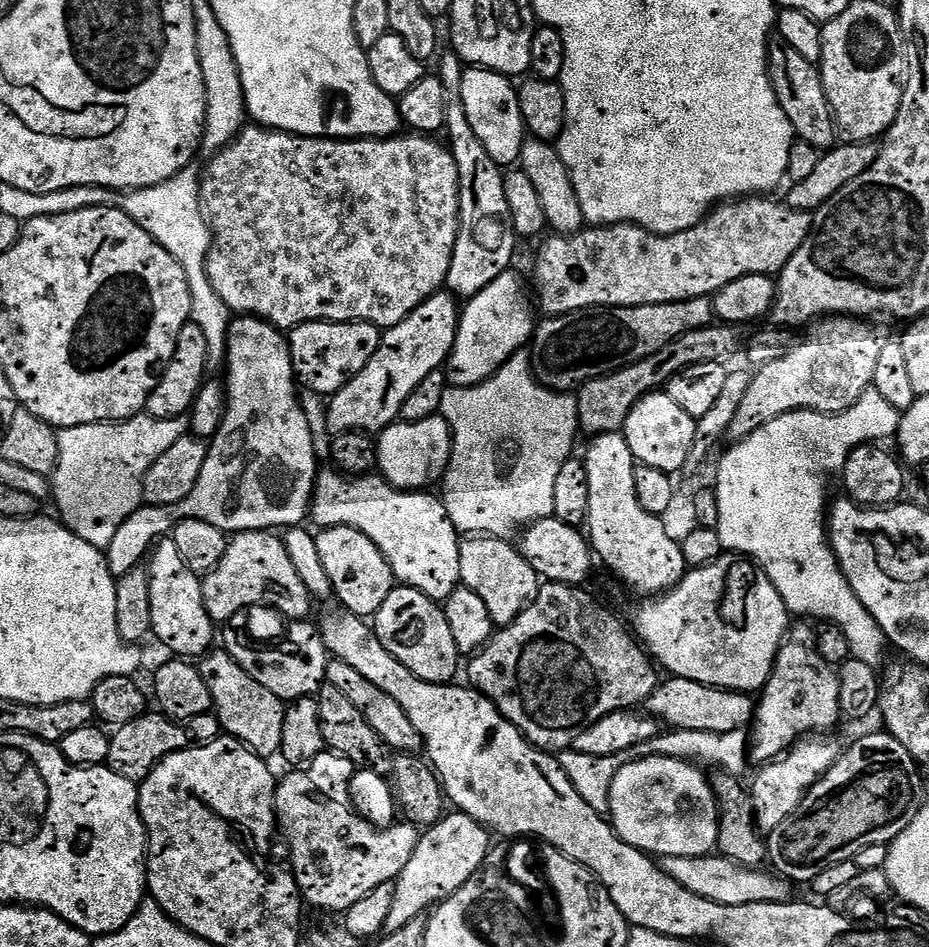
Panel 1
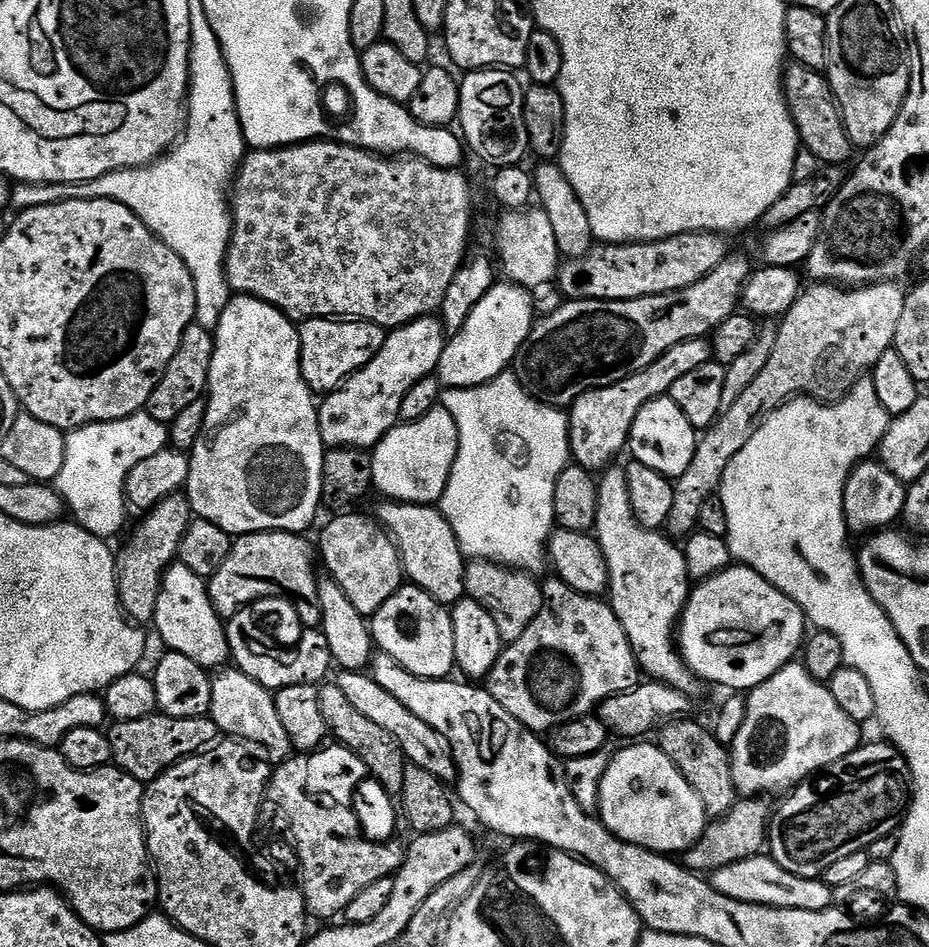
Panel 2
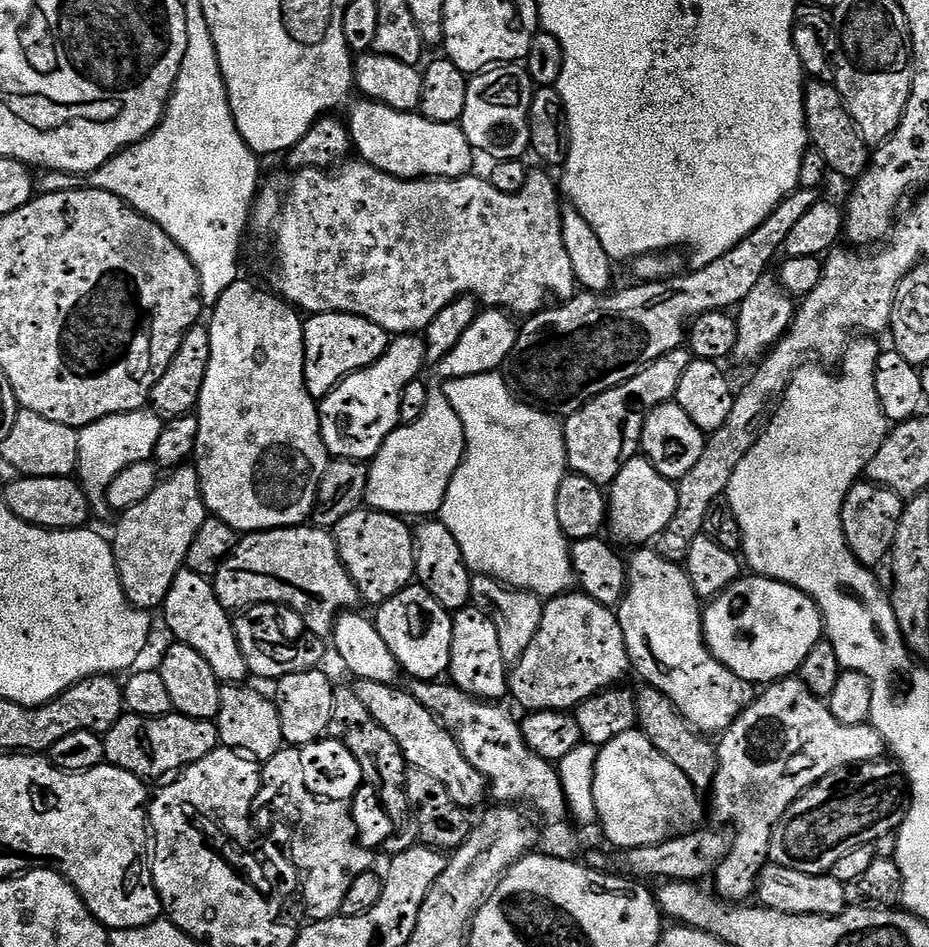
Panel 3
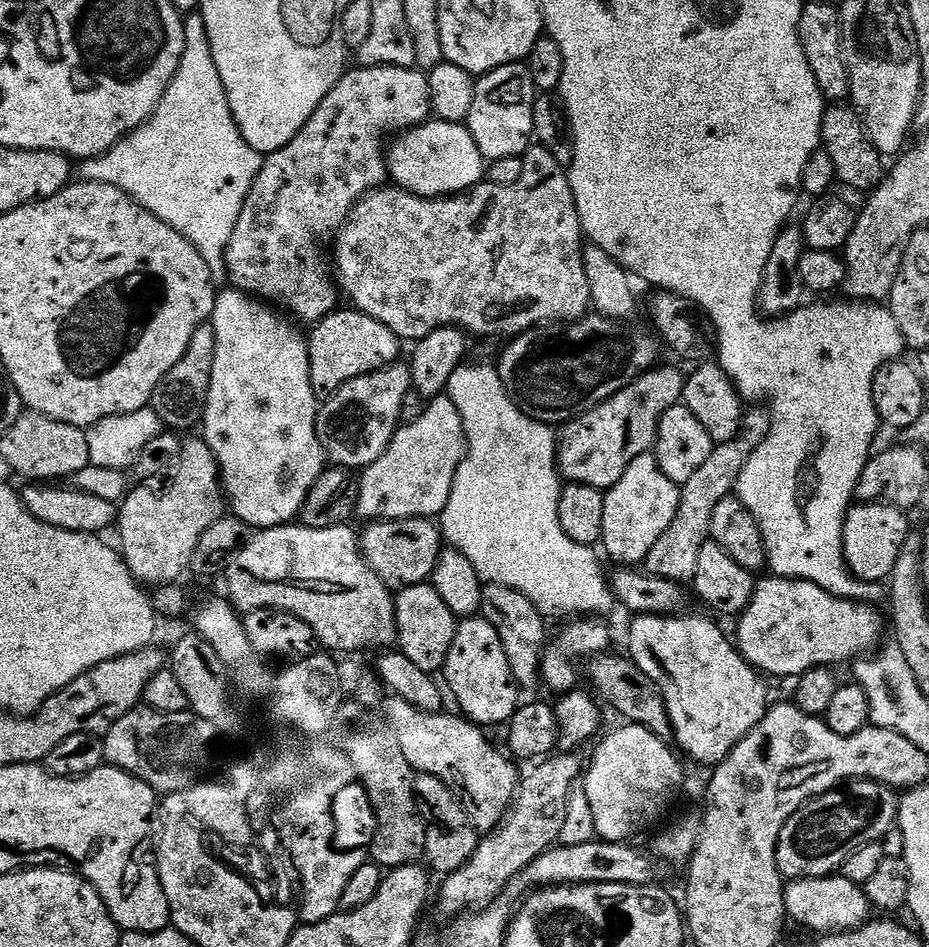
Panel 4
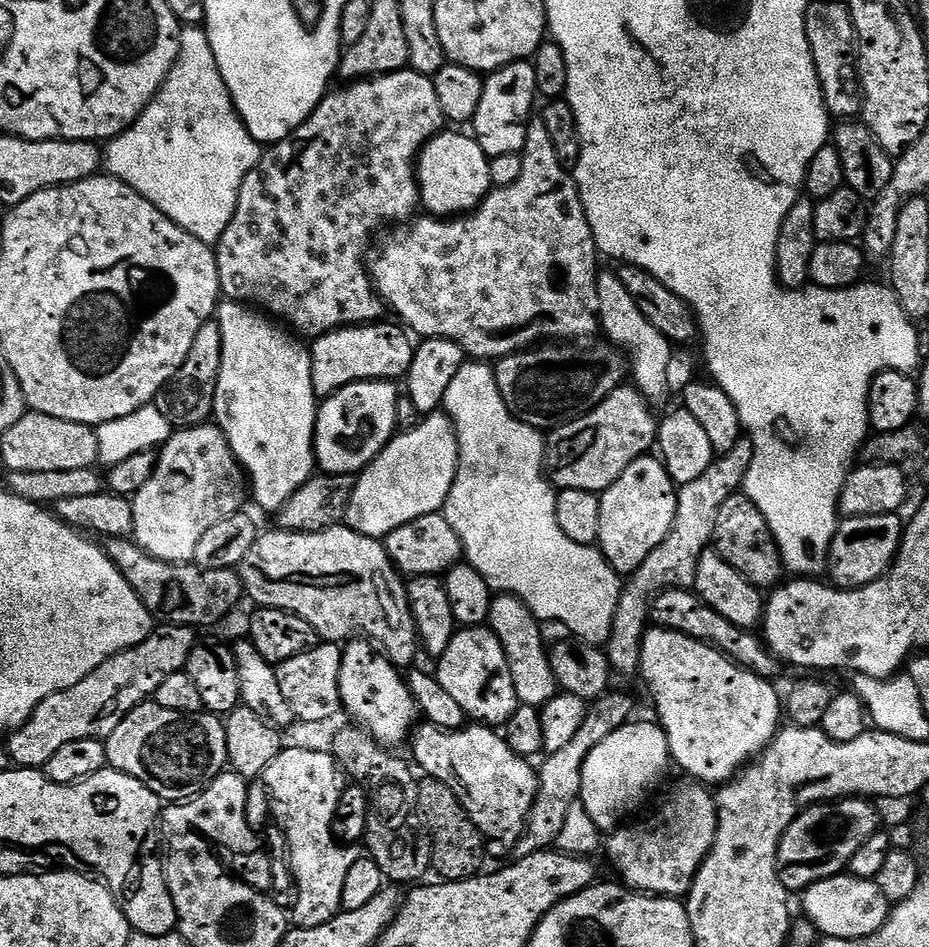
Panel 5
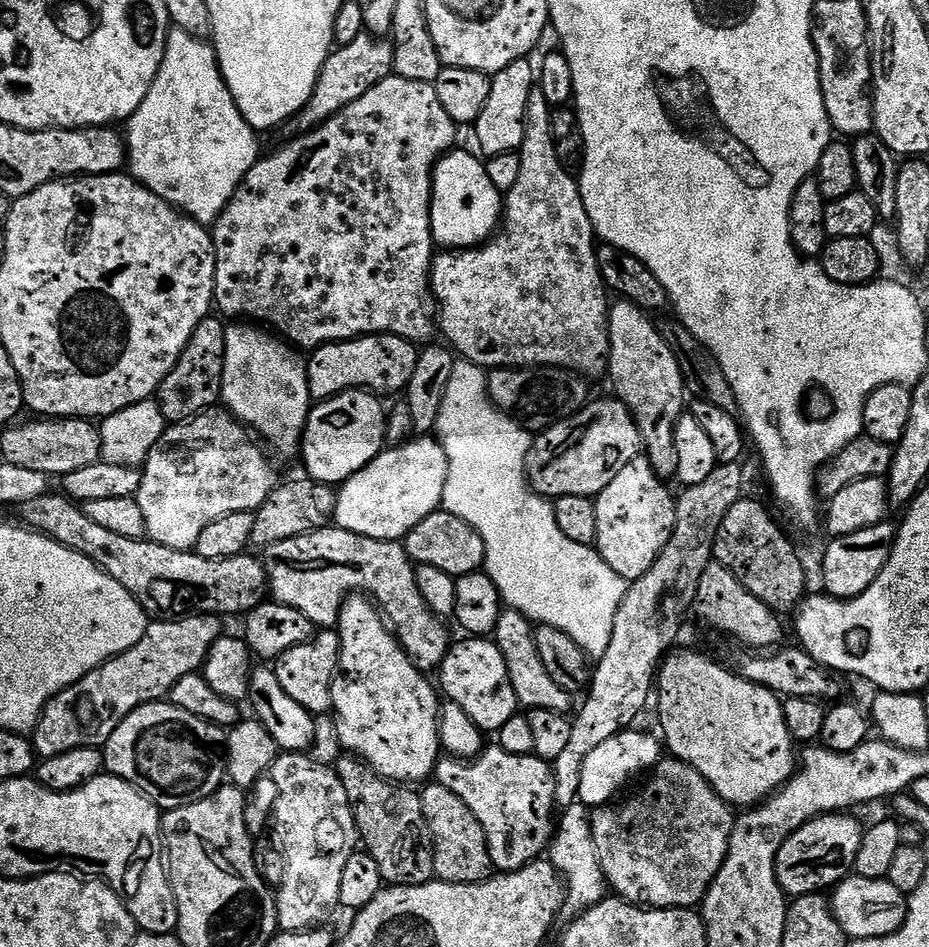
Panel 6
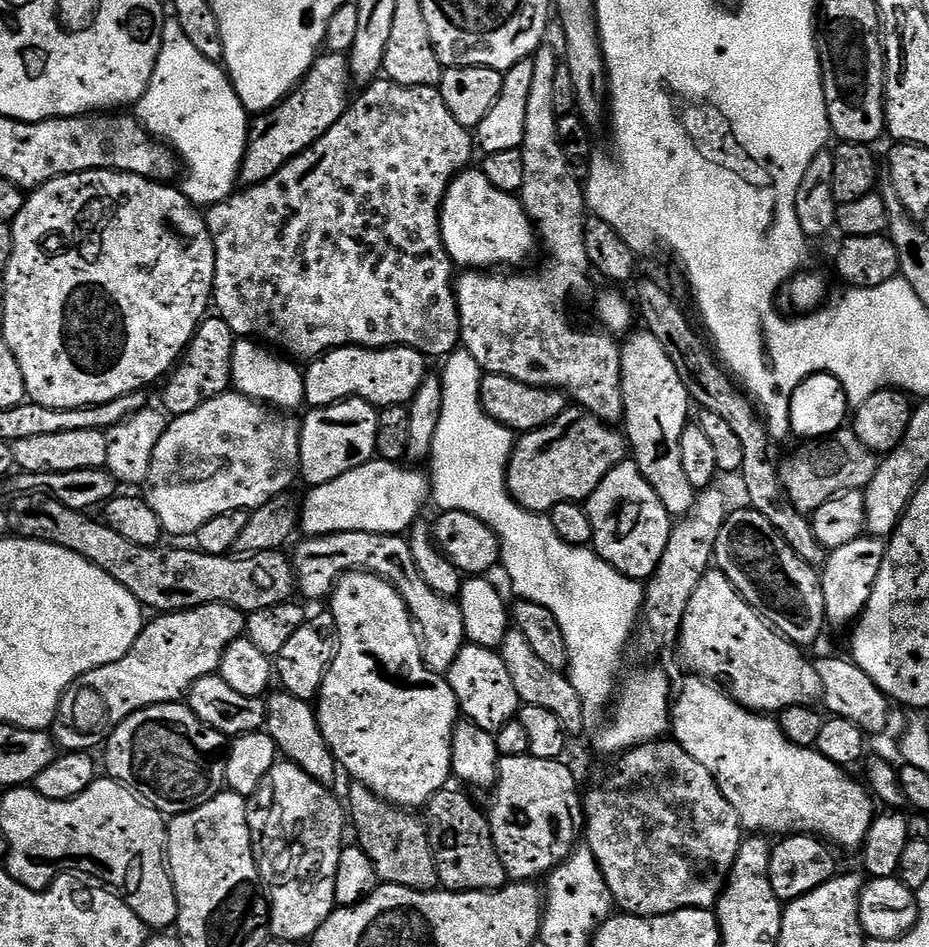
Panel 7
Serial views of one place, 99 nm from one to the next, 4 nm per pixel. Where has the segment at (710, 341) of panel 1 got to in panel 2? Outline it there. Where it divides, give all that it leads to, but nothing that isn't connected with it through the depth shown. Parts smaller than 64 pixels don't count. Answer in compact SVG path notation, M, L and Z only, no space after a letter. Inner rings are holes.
M707 339L678 342L678 346L670 346L670 350L662 354L662 358L650 362L646 370L638 370L638 374L622 382L614 382L614 386L595 388L579 396L568 412L568 447L571 459L581 464L587 472L603 473L615 461L612 459L620 451L623 453L627 449L630 430L634 426L634 418L638 418L638 410L642 410L646 402L668 395L670 386L674 386L674 382L678 382L682 374L711 359L712 346Z

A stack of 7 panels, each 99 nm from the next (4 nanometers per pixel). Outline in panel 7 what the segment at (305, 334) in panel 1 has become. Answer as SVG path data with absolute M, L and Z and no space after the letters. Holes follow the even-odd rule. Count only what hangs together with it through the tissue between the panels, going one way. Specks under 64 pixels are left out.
M333 348L332 351L317 356L303 369L304 404L309 409L325 408L340 400L365 400L383 410L403 404L411 404L414 394L422 386L424 377L429 375L426 357L413 348Z

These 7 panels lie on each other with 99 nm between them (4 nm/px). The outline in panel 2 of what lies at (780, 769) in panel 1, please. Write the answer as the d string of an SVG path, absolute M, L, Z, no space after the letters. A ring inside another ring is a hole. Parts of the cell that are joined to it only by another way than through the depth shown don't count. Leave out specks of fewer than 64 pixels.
M740 798L726 816L713 819L702 838L682 853L685 868L697 874L711 874L739 860L761 855L770 836L769 801L764 798Z

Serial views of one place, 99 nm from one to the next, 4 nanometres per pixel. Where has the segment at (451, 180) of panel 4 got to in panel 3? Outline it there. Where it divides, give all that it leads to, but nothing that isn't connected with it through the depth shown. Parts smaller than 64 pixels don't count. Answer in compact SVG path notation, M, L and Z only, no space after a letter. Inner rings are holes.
M367 98L359 102L358 156L364 163L403 180L453 180L473 171L474 149L459 123L430 122L419 111L399 112Z

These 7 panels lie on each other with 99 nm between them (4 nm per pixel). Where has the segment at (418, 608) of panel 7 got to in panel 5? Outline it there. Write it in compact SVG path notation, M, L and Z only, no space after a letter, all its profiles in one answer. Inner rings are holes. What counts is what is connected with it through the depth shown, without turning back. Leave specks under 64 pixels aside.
M347 526L325 532L275 531L261 534L238 565L240 581L253 605L301 616L324 642L348 642L357 633L363 634L379 645L396 668L408 670L415 665L422 645L410 610L408 585L377 537L363 536Z

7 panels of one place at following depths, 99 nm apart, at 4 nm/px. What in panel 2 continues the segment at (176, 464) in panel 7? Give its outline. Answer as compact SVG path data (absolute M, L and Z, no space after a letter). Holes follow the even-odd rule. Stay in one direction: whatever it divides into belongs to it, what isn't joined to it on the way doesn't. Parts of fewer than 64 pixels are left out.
M183 495L166 498L156 508L147 509L144 521L132 532L128 545L119 549L116 561L116 585L120 595L120 607L125 616L140 626L148 626L156 619L158 594L164 581L164 573L177 563L180 543L194 519L192 508Z

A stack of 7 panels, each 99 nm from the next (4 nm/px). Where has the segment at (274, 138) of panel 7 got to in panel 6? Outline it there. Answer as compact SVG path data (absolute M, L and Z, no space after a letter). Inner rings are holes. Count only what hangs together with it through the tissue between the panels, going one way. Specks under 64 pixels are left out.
M362 34L349 44L337 47L328 53L326 62L320 71L318 82L312 91L312 97L306 106L294 118L296 132L311 132L320 124L325 124L331 116L338 114L350 102L358 102L366 90L378 86L387 76L393 75L394 48L387 39L377 38L371 34Z

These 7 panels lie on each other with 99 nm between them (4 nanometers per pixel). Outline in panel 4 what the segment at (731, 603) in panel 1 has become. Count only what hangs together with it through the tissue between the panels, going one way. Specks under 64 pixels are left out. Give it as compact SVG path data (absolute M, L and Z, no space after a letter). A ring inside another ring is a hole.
M778 575L771 579L761 584L759 581L753 587L752 601L747 610L740 613L740 625L734 635L740 655L757 672L769 677L795 678L811 668L855 662L867 657L871 653L868 651L881 643L880 635L884 628L886 632L886 624L880 621L873 605L843 600L822 590L822 586L814 586L814 582L789 580Z

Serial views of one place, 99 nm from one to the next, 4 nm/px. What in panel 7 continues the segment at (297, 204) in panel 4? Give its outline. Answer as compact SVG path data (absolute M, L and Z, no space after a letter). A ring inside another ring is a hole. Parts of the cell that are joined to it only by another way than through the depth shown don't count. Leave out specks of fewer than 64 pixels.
M377 78L363 89L360 97L302 154L298 154L278 174L257 184L249 184L207 209L208 233L216 251L216 273L212 283L214 308L237 337L263 342L289 357L301 356L304 362L332 351L333 348L413 348L425 357L447 358L460 344L460 311L456 305L454 265L440 233L440 207L450 182L473 163L474 136L450 114L439 87L402 86L387 78Z

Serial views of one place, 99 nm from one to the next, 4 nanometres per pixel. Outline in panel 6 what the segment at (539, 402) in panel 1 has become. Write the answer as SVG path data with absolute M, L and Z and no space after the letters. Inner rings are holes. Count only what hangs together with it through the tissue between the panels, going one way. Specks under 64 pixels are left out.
M465 359L456 363L446 386L446 398L442 398L442 410L434 432L448 459L443 511L462 518L462 522L478 530L484 543L483 571L488 573L494 586L498 586L501 601L511 611L522 613L537 625L548 624L562 630L562 634L570 634L589 658L606 654L610 634L614 634L614 614L618 614L628 584L606 566L595 547L570 542L570 538L558 530L558 522L554 522L552 500L532 491L528 482L528 455L533 433L492 403L485 369Z

